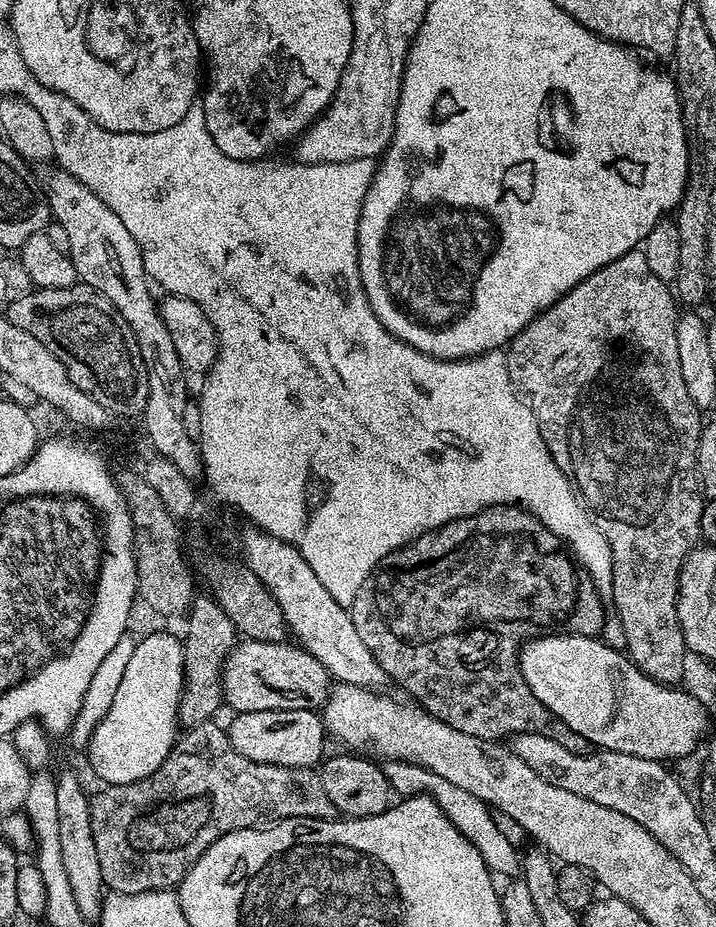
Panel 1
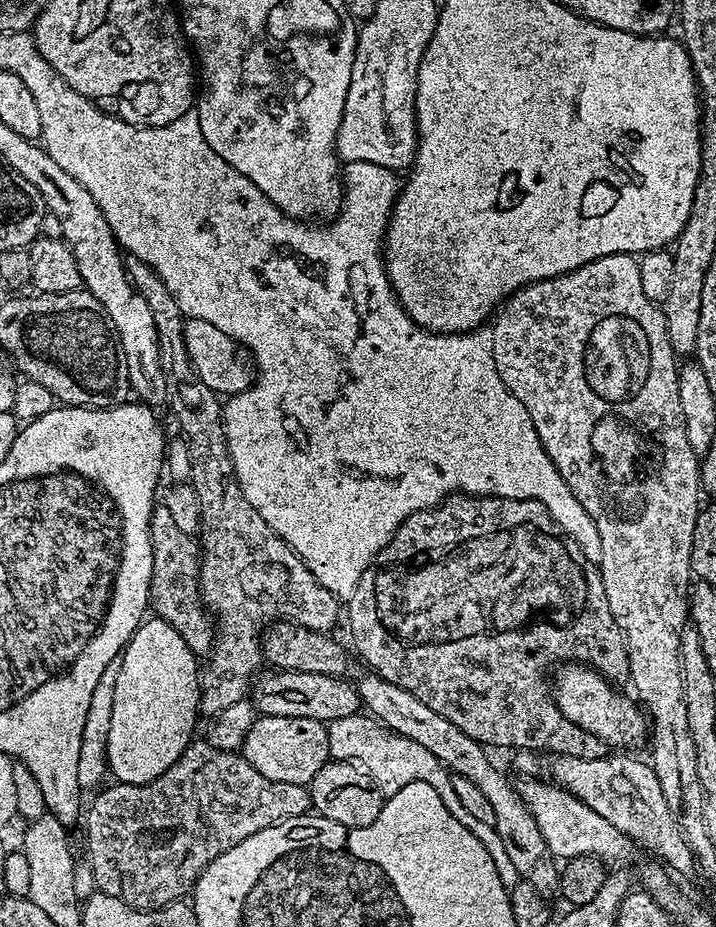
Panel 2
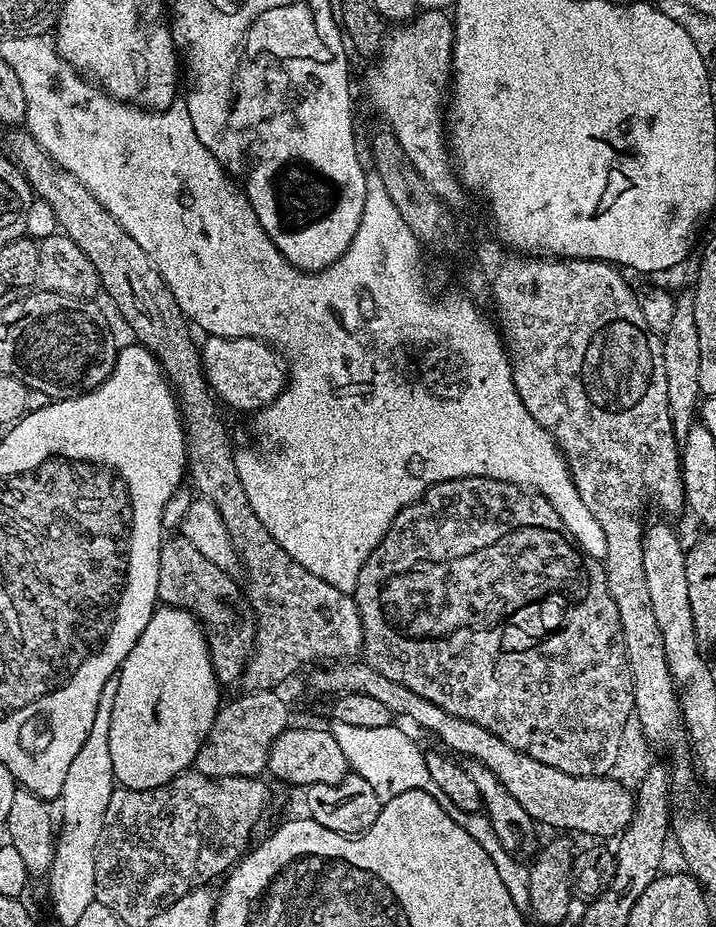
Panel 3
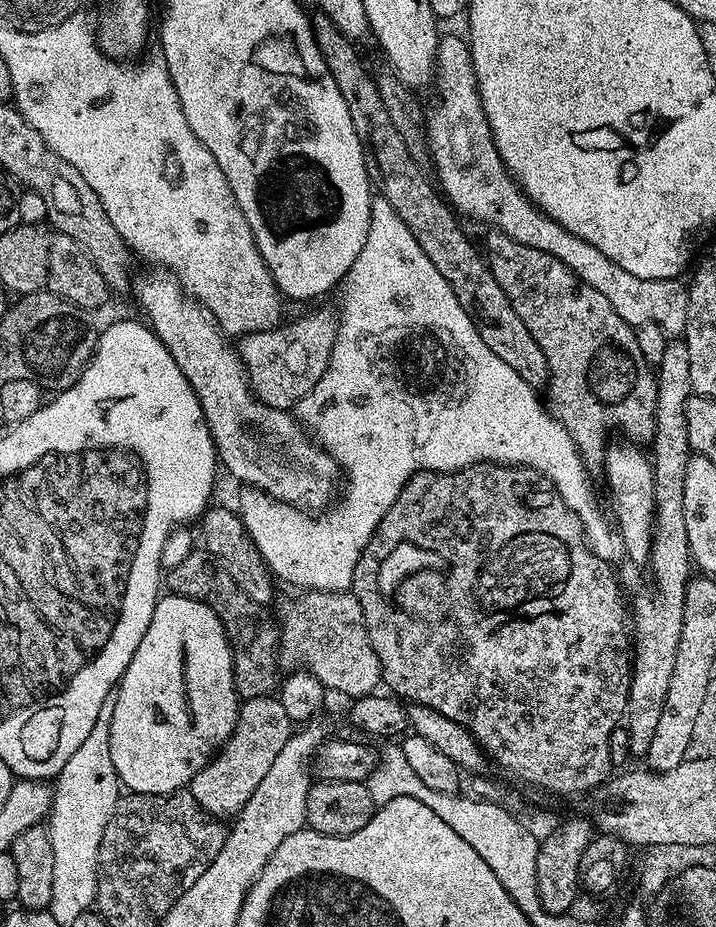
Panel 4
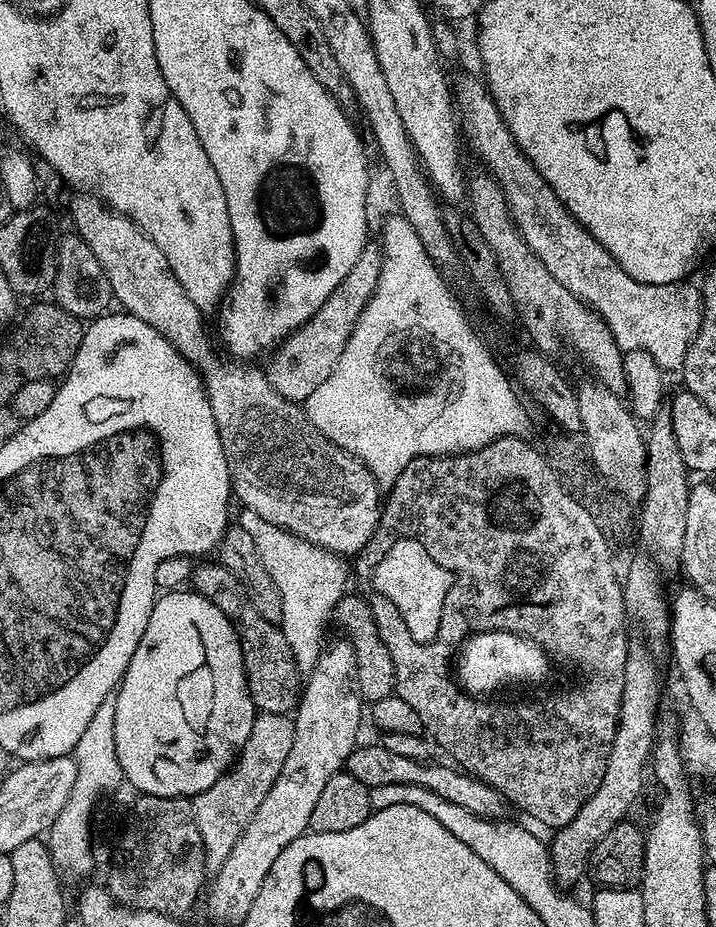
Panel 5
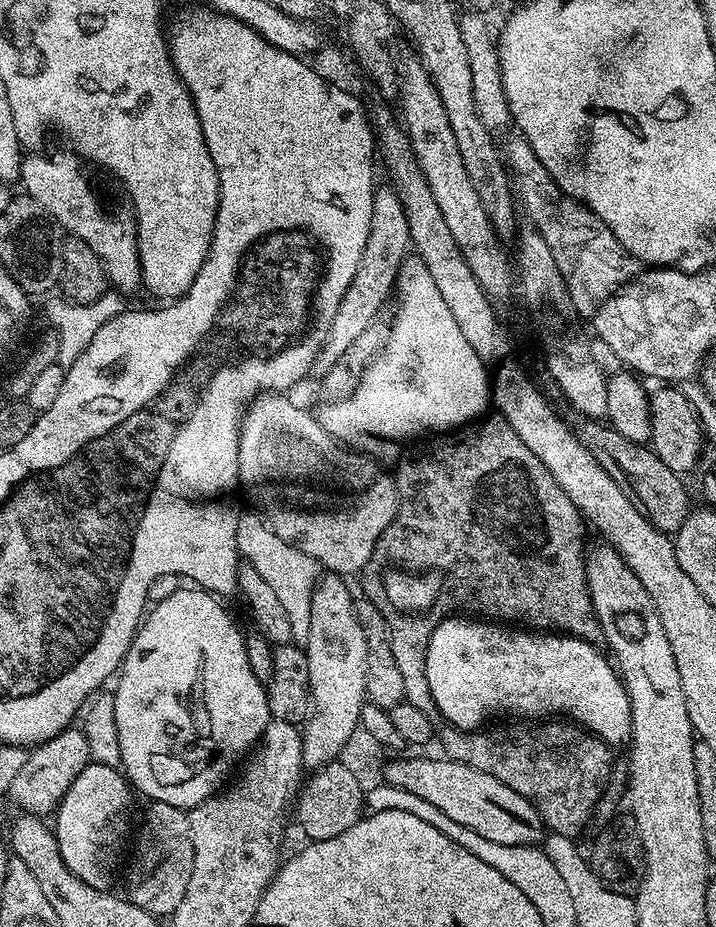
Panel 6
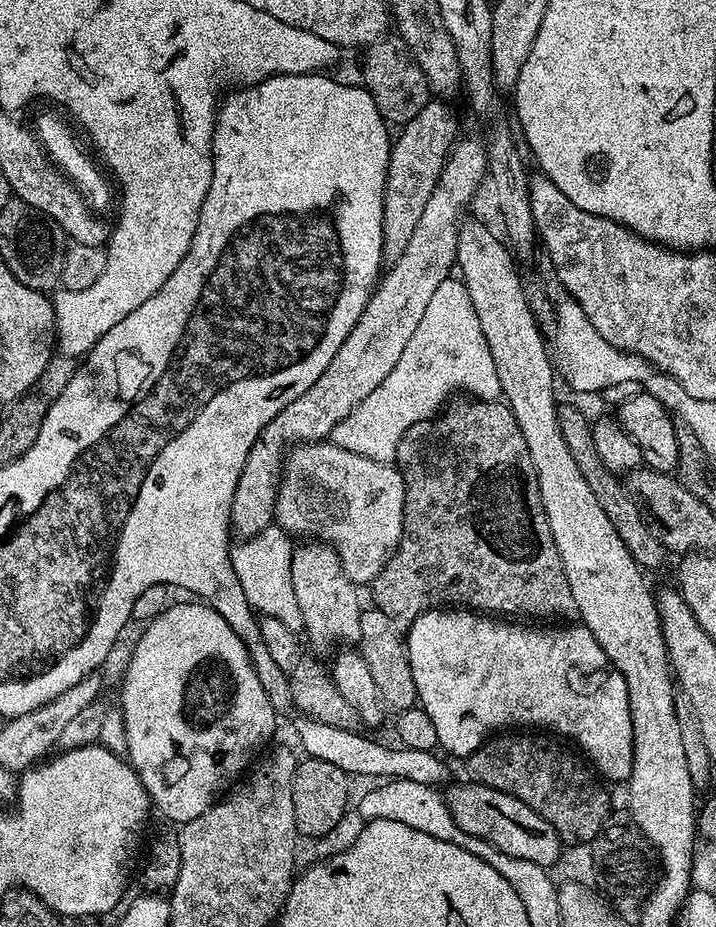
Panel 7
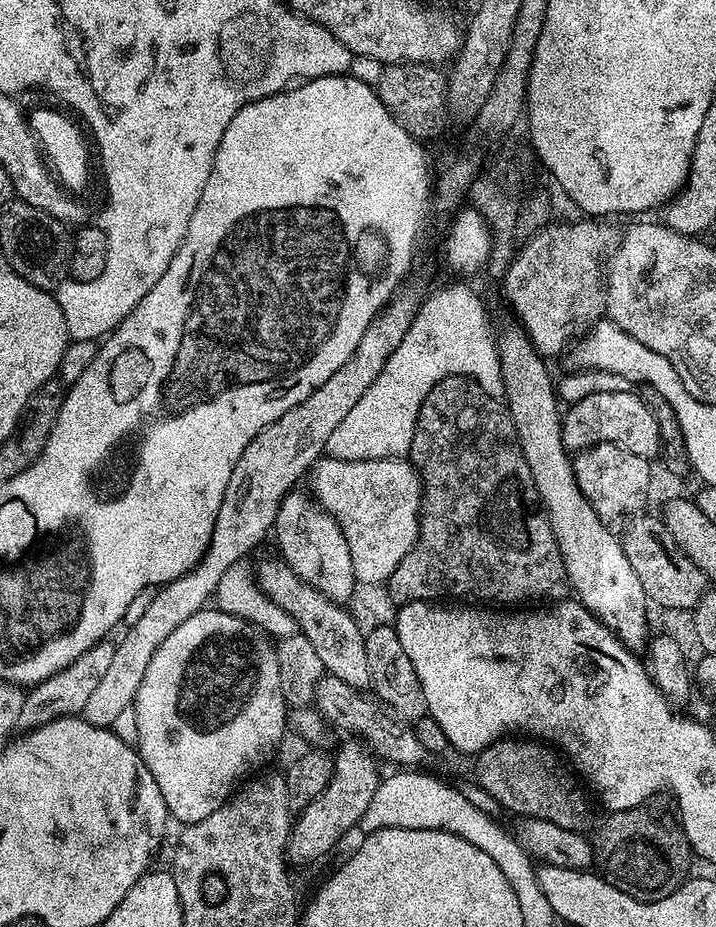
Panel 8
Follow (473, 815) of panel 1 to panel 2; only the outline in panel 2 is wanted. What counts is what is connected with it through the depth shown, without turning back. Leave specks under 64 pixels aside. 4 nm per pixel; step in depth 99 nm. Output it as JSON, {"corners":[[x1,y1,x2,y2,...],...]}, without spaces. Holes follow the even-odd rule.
{"corners":[[357,714,350,718,334,718,327,721,328,729,328,754,332,760,341,760,344,764,353,764,355,768,361,768,374,782,377,788,385,798,393,796,402,786,410,786,410,782,426,782,438,790,438,798,442,798,442,803,446,805,446,810,486,846,486,854,494,858,494,870,498,870,498,878,502,878,504,887,511,889,518,883,521,883,518,870,510,862,510,857,506,855,506,850,502,847,502,838,498,838,495,827,479,818,473,818,462,802,458,799,458,794,454,794,452,786,452,776,447,768,426,746,418,746,418,742,410,742,402,734,392,732,387,726,381,724,379,720,368,714]]}

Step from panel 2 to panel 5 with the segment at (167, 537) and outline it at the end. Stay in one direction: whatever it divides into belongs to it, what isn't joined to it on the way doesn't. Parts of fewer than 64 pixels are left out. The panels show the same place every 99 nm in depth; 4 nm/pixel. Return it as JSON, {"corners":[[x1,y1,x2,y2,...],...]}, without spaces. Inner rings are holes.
{"corners":[[219,562,199,564,191,572,191,591,214,602,214,606,218,606,218,610,222,610,222,614,226,614,226,618,234,626,242,650,244,669,248,672,250,698,257,713,288,716,295,709,302,691,302,677,294,662,294,650,290,650,290,642,286,642,279,624,270,623,262,618,262,614,258,614,258,610,254,610,248,592,242,582,238,582,238,578,230,574,230,570,226,570]]}

